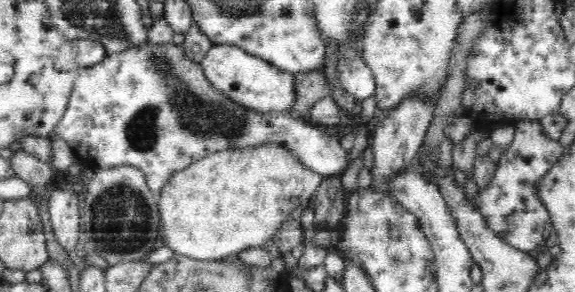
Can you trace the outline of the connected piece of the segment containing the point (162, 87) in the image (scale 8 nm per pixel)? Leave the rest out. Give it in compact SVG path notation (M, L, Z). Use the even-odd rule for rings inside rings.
M147 40L142 45L109 54L93 68L80 68L77 78L68 107L55 127L56 135L67 141L77 163L94 171L122 165L139 167L146 174L152 193L159 194L173 173L189 168L209 155L230 149L242 151L266 143L286 150L300 167L323 178L333 177L345 169L349 161L340 141L319 126L307 120L295 120L286 111L258 112L230 99L208 82L203 67L189 58L185 46L176 45L172 40L162 44Z

